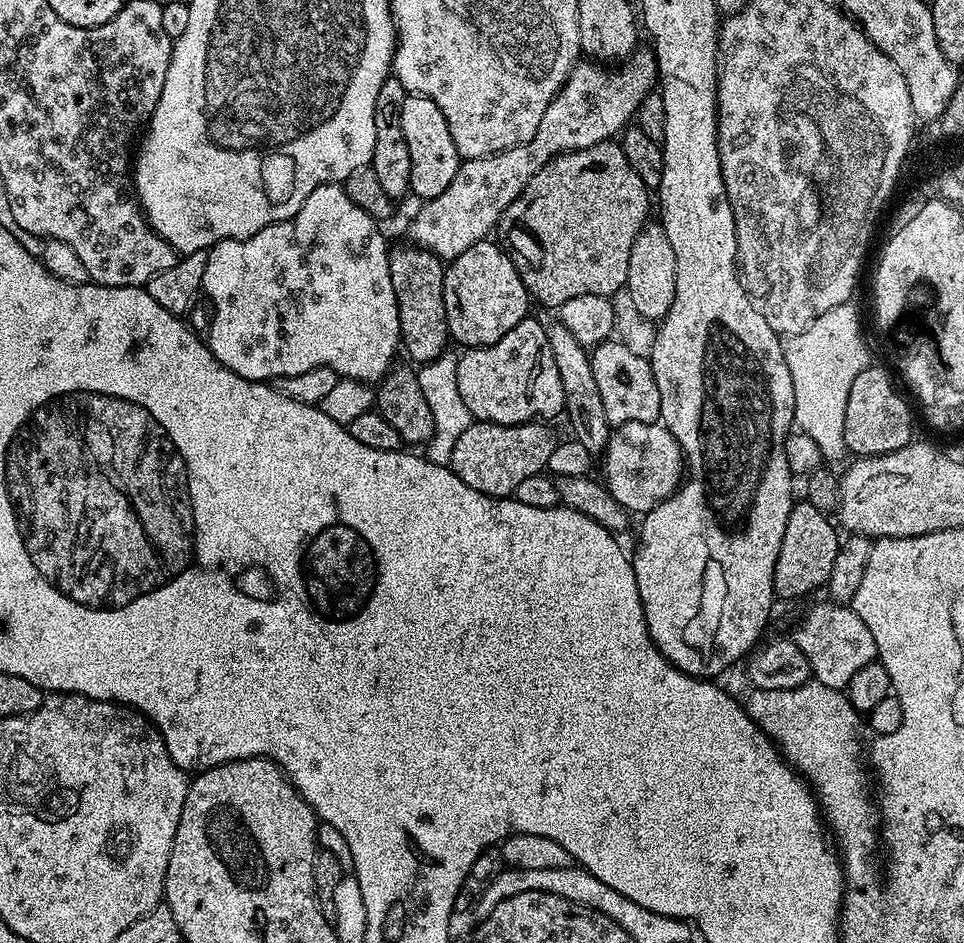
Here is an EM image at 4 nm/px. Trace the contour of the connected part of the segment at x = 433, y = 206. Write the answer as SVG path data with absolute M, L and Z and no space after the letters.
M648 50L640 51L633 51L627 57L629 60L623 61L621 72L607 72L604 69L607 67L592 62L577 63L564 81L564 87L557 92L550 106L546 106L546 114L542 114L534 138L493 156L461 159L458 174L454 174L450 186L446 186L438 198L419 205L420 209L408 228L408 236L412 239L409 241L415 247L439 256L441 261L452 260L462 254L462 250L485 239L491 228L493 231L506 206L518 199L530 178L534 178L534 174L538 174L538 170L554 157L561 152L573 152L600 144L603 140L612 140L635 117L640 103L658 84L655 55Z

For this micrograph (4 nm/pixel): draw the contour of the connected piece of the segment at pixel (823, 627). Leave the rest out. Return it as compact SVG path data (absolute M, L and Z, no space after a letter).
M827 603L814 605L801 618L794 639L798 650L802 650L802 654L806 654L810 662L815 683L824 690L829 690L828 688L844 690L847 689L850 678L854 678L854 674L862 670L862 666L877 659L879 652L870 628L850 606L843 603Z

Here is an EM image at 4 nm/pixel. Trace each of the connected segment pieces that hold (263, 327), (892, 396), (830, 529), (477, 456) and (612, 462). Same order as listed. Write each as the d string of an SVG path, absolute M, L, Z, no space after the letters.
M339 183L323 184L314 190L310 190L310 198L306 198L306 202L302 202L302 210L298 210L298 214L291 216L289 220L284 220L280 224L271 224L262 230L258 230L258 234L254 234L245 240L223 240L215 244L213 248L207 249L208 257L206 258L206 274L204 275L203 295L212 301L212 325L208 327L206 333L206 343L208 349L214 354L214 358L218 358L218 362L224 367L234 370L234 374L238 374L247 380L258 380L261 382L275 382L279 376L293 376L294 374L304 374L315 368L329 368L334 370L337 377L347 378L349 380L359 380L363 382L379 382L393 367L392 355L395 354L396 348L401 347L400 338L400 319L398 318L398 306L396 305L396 295L394 294L394 286L392 285L392 275L390 274L390 266L388 265L388 253L390 244L384 241L384 236L380 233L381 225L370 214L366 214L366 210L362 210L358 206L354 206L354 202L350 202L350 198L344 193L343 187Z
M861 367L854 386L850 386L850 398L846 398L846 430L844 446L853 457L878 456L898 450L913 442L912 412L898 389L892 385L884 368Z
M808 499L793 503L790 518L786 522L786 534L782 534L782 546L778 550L778 562L774 566L773 593L780 596L796 596L811 584L827 585L834 570L841 537L836 537L837 525Z
M474 422L462 430L450 457L452 473L466 486L487 496L508 498L513 495L518 482L539 476L548 467L551 452L558 445L549 425L544 422L531 424L486 424Z
M626 422L609 435L604 459L603 483L629 513L643 514L658 506L680 487L686 476L684 454L663 423Z

